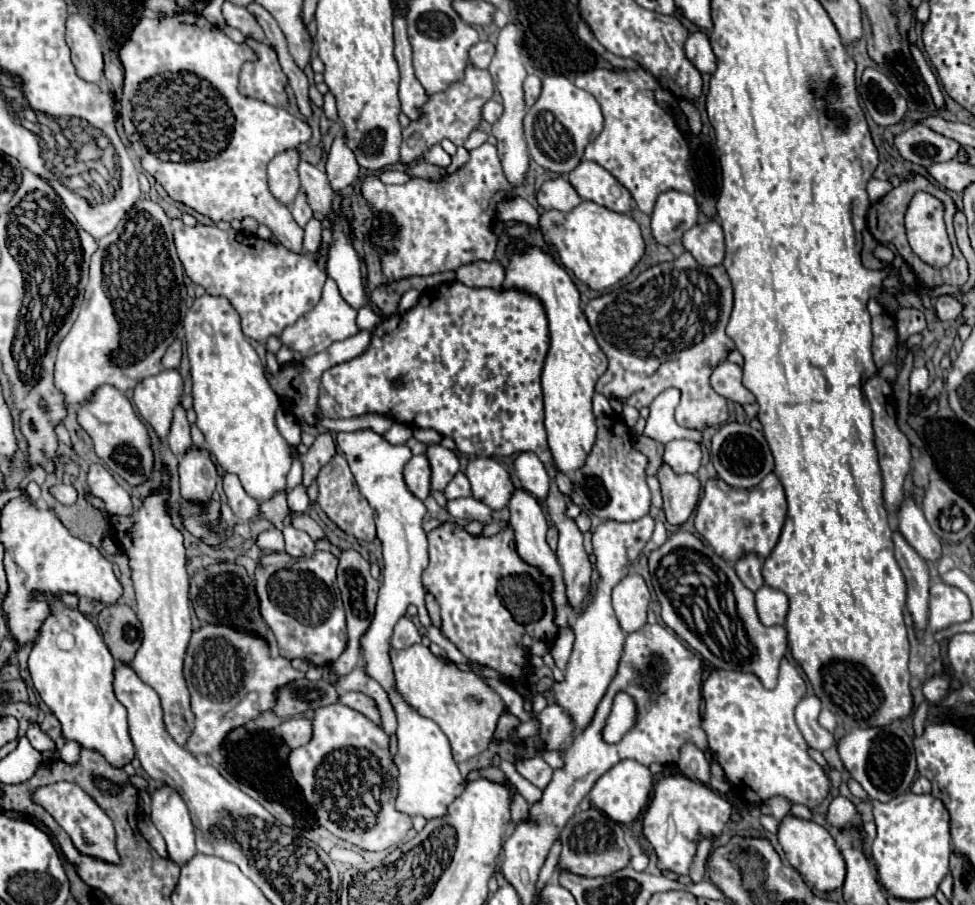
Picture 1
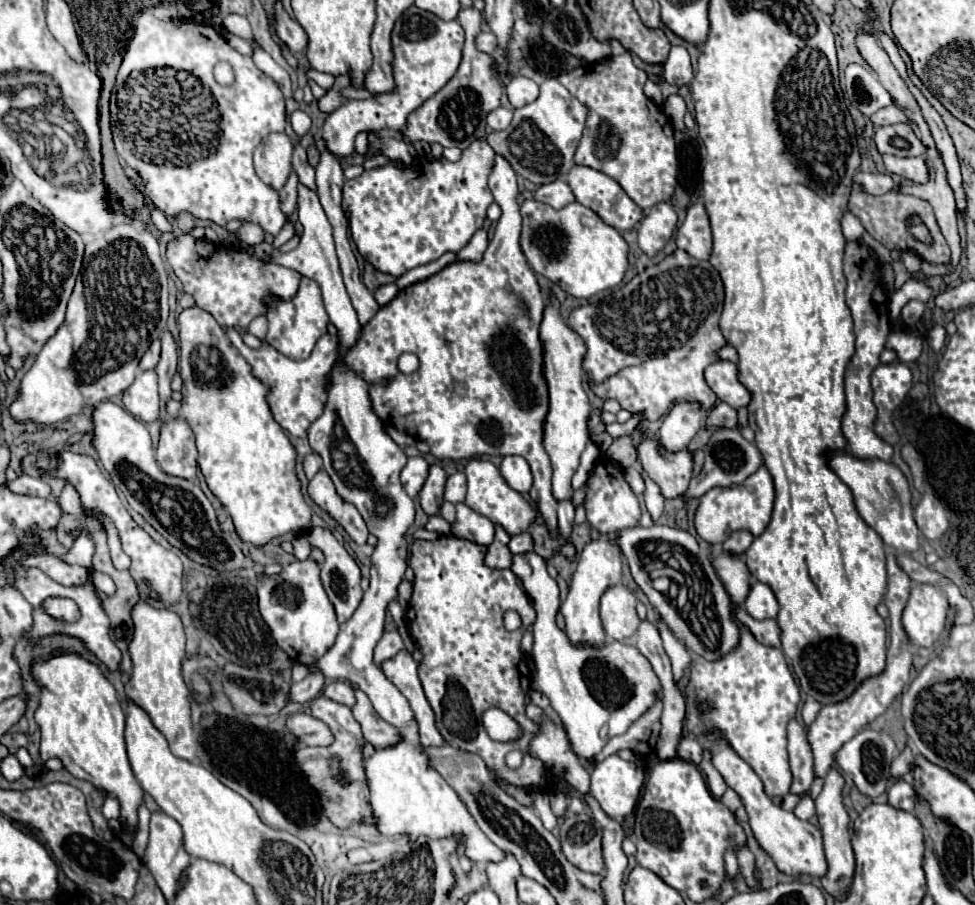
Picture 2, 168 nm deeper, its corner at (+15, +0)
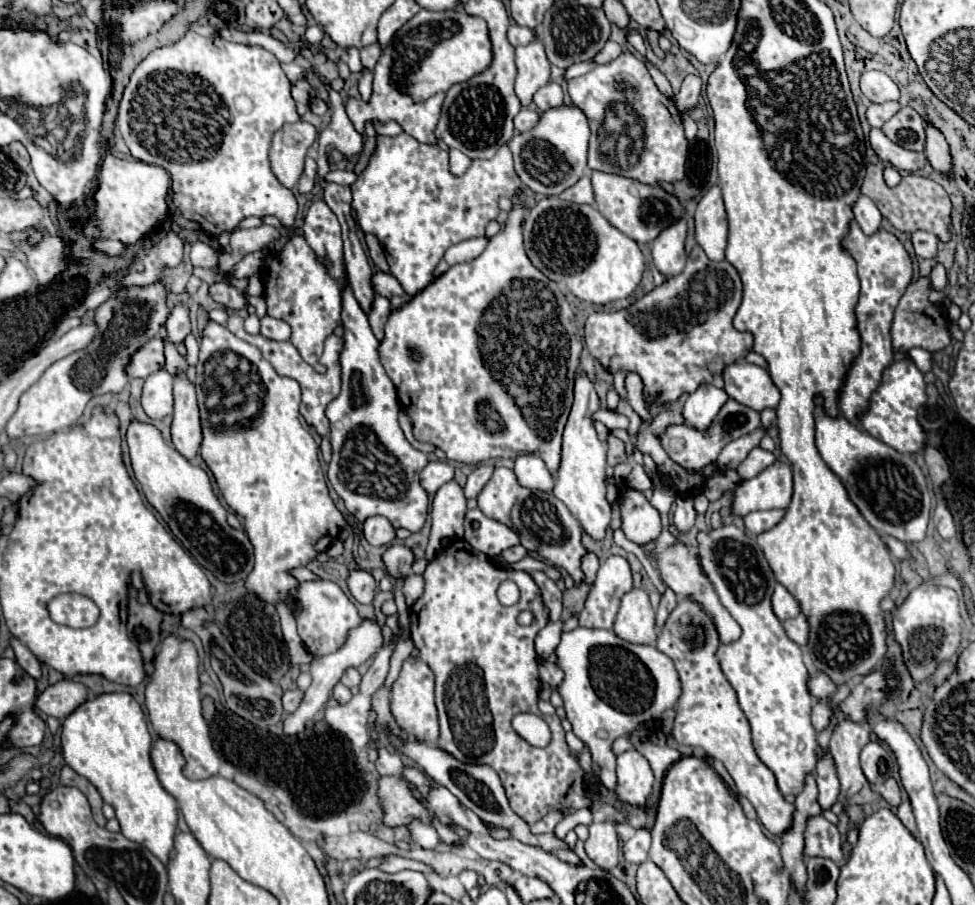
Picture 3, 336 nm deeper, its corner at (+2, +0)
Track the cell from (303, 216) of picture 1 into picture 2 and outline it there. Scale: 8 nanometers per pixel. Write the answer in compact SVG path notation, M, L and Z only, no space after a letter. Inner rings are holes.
M291 173L285 187L279 191L279 199L281 199L281 211L289 217L295 209L297 209L297 175Z

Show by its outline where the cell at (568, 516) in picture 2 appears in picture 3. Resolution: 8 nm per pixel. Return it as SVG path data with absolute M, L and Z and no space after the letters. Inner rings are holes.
M588 553L584 559L582 559L582 571L584 571L584 583L590 587L594 583L594 577L596 577L596 571L598 571L598 557L594 553Z

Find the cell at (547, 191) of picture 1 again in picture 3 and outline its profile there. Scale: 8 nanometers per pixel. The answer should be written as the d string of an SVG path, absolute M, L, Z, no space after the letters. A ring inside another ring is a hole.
M584 175L576 185L572 185L570 189L566 189L560 197L562 197L562 199L566 199L566 201L574 201L574 203L588 203L588 205L592 205L592 203L594 203L594 193L592 193L590 177L588 177L588 175Z

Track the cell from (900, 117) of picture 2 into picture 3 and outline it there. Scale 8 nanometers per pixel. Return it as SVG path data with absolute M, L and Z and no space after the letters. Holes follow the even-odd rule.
M886 101L886 103L870 103L866 109L866 119L870 127L882 127L896 111L900 109L898 101Z

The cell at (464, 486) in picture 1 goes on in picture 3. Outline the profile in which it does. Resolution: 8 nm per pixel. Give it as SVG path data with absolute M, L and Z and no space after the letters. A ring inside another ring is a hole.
M478 465L478 467L468 475L468 483L466 483L466 487L464 487L464 493L466 493L468 499L470 499L470 497L476 497L476 495L482 491L482 487L490 481L494 469L496 469L494 465Z

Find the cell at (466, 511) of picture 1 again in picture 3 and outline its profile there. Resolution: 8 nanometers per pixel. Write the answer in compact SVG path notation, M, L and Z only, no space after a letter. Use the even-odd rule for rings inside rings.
M472 509L466 513L464 539L476 551L486 553L488 557L496 557L500 551L520 545L518 535L510 527L486 517L480 509Z

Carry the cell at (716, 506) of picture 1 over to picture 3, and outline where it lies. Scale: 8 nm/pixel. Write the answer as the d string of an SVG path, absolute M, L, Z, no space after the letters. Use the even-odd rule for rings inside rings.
M776 461L752 479L742 481L734 491L734 515L746 515L756 509L786 509L792 499L792 467L784 461Z

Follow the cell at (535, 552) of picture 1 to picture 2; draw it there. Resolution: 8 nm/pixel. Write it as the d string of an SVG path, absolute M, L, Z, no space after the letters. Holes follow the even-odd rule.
M535 551L513 555L511 571L523 581L523 589L537 611L537 621L533 625L533 661L537 677L533 689L549 697L551 707L565 725L573 751L583 761L591 761L611 737L625 733L629 725L655 703L659 697L659 679L649 661L633 645L613 641L611 645L593 649L569 643L565 633L555 625L555 615L559 611L557 581L549 577L547 563Z

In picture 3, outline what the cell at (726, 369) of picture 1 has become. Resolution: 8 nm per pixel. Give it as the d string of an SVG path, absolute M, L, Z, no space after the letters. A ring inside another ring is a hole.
M738 361L722 371L722 379L724 391L754 411L762 411L766 407L776 409L780 401L780 391L774 381L770 381L770 373L758 365Z

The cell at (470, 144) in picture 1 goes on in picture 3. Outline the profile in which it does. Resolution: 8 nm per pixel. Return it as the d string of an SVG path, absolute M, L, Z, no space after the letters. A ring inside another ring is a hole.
M448 149L448 153L450 153L450 165L448 165L450 173L454 173L454 175L466 173L466 169L470 167L472 161L464 153L460 153L458 149Z

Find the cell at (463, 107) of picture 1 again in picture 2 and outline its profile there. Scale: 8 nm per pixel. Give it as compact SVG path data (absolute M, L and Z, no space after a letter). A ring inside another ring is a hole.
M475 7L461 9L457 19L465 29L465 47L463 47L461 65L453 75L453 79L441 91L437 91L433 97L429 97L421 107L417 107L409 115L409 121L401 131L401 137L409 143L427 141L427 143L441 143L443 147L465 149L475 139L485 139L487 135L485 117L489 111L499 107L499 97L503 93L503 87L497 79L497 71L493 69L493 57L477 51L473 45L473 39L481 27L481 13Z

